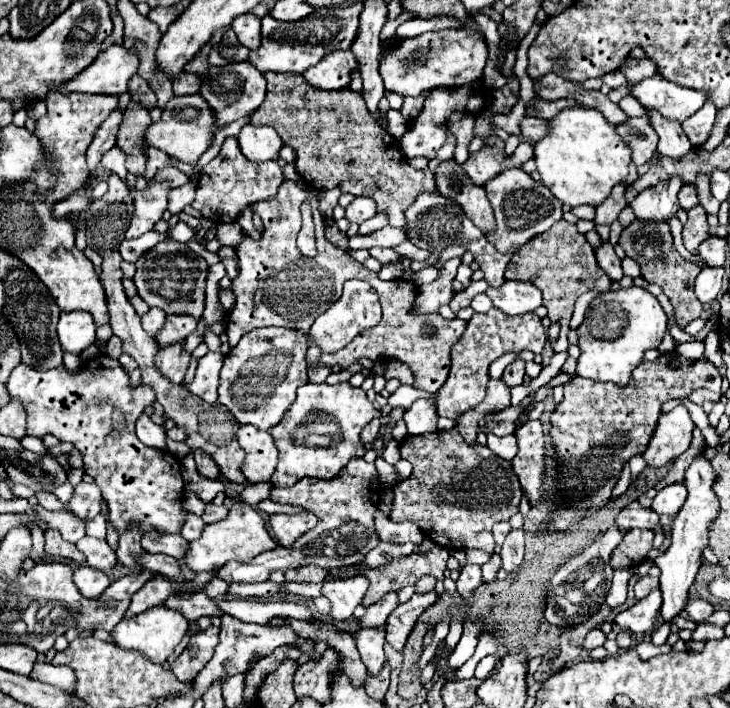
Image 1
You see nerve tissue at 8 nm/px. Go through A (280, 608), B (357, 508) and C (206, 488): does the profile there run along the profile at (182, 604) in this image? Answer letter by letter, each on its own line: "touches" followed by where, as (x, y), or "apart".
A: touches (218, 607)
B: touches (207, 596)
C: apart

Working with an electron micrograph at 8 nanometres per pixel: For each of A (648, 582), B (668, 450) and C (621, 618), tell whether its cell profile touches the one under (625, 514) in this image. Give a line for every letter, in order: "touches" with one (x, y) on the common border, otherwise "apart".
A: apart
B: apart
C: apart

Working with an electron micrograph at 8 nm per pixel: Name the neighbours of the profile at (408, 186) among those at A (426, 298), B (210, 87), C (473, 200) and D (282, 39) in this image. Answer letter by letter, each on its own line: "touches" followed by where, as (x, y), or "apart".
A: apart
B: touches (264, 95)
C: touches (435, 182)
D: touches (283, 72)

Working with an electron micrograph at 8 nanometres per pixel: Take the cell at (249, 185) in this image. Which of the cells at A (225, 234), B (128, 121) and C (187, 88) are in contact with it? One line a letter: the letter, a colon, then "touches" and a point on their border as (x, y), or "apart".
A: touches (225, 222)
B: apart
C: apart

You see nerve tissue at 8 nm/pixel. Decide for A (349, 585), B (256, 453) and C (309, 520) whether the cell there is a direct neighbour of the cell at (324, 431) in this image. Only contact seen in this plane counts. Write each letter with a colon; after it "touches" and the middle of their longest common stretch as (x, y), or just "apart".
A: apart
B: touches (277, 452)
C: apart

